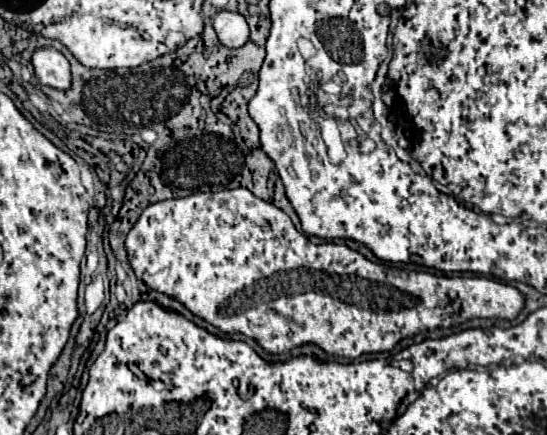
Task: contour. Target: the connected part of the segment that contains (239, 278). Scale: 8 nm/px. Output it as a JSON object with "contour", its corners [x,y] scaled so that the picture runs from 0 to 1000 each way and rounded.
{"contour":[[[446,430],[271,471],[230,545],[230,577],[249,637],[274,664],[325,687],[347,720],[410,766],[461,775],[494,816],[570,789],[600,816],[651,825],[665,811],[717,807],[731,779],[804,752],[837,752],[870,729],[936,738],[958,710],[958,678],[943,660],[903,641],[801,637],[739,618],[731,637],[636,563],[578,563],[541,531],[516,480]]]}

